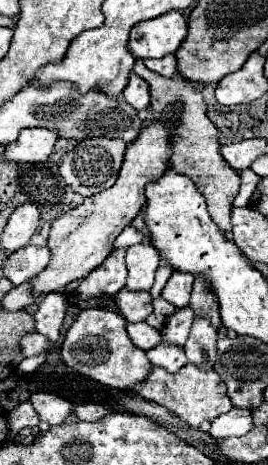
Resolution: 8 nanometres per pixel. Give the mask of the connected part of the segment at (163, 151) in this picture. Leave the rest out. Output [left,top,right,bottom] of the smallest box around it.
[30,121,172,297]

